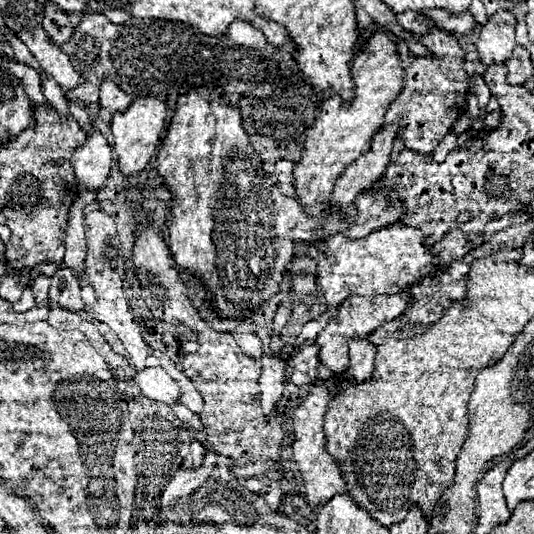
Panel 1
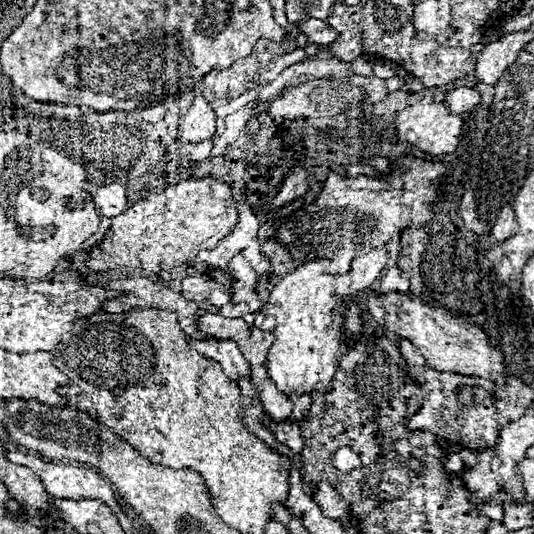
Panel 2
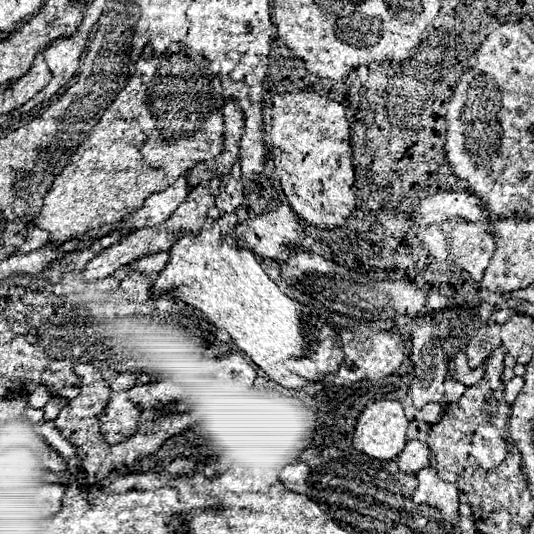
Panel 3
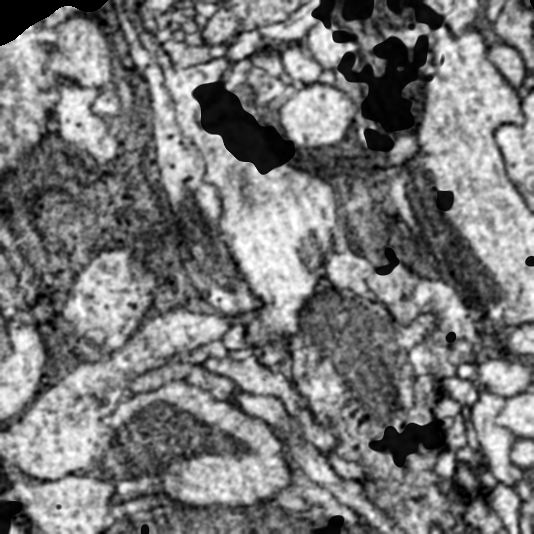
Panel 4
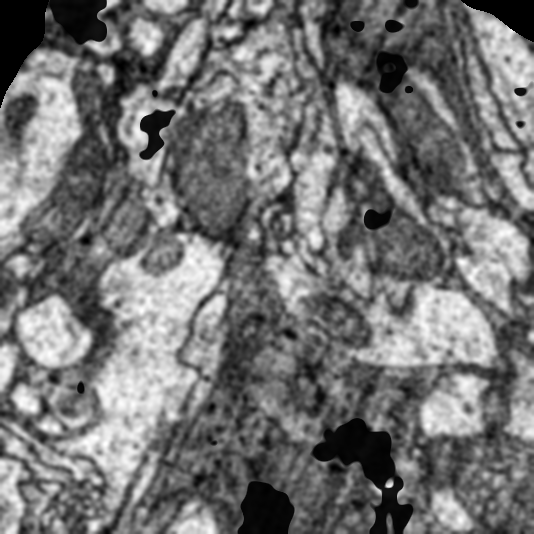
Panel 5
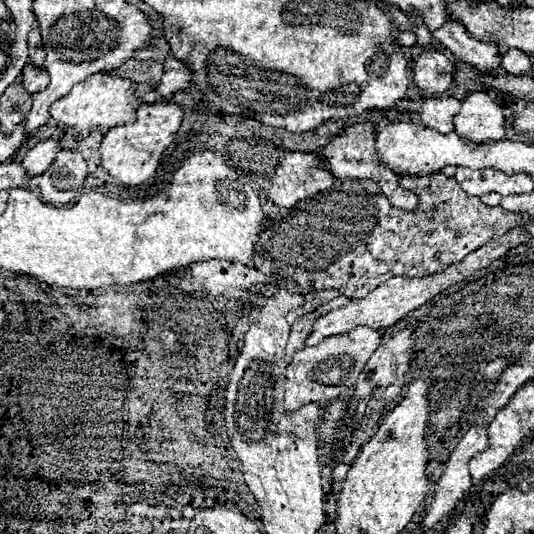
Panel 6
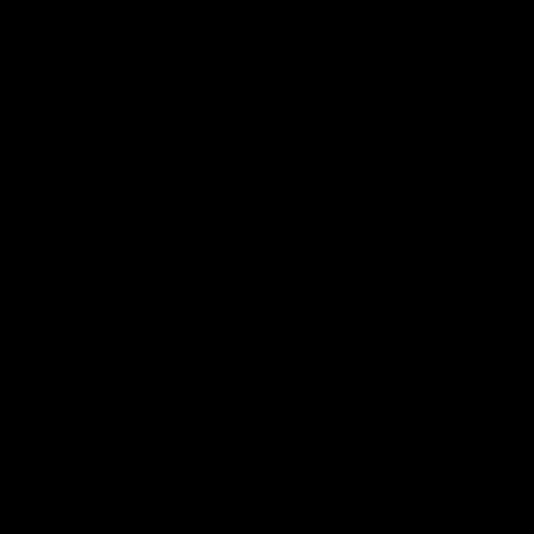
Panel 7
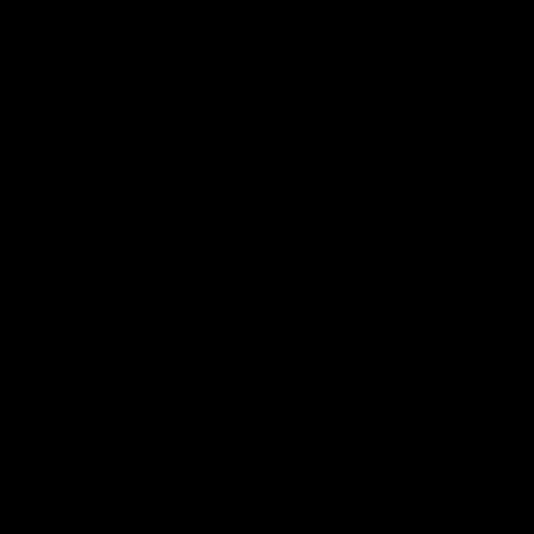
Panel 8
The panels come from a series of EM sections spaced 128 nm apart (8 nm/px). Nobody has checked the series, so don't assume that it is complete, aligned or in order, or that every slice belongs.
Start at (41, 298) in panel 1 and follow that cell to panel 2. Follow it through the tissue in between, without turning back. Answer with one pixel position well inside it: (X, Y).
(315, 30)

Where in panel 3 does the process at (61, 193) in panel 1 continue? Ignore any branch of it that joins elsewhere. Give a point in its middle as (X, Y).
(471, 448)

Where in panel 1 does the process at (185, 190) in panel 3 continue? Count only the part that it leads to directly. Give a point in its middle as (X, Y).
(361, 367)

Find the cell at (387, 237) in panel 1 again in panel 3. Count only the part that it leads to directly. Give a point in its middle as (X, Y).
(234, 290)

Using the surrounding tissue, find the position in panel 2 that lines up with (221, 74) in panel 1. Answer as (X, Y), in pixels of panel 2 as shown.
(476, 200)

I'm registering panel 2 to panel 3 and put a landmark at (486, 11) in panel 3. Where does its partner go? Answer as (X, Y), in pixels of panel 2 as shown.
(3, 78)

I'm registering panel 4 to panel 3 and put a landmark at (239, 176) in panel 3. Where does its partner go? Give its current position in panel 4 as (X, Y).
(174, 348)

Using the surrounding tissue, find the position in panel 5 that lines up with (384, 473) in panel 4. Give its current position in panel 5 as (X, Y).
(288, 50)

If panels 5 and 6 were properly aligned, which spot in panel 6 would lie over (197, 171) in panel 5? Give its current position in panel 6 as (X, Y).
(330, 215)

